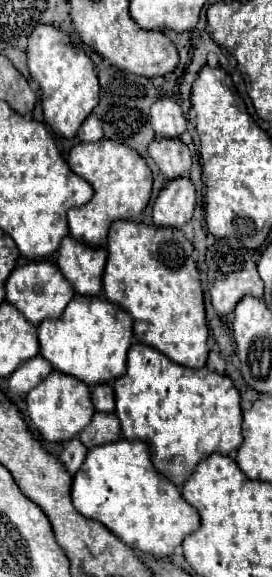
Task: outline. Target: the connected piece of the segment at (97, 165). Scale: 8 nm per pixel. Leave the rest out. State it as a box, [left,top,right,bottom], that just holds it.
[67,140,151,248]

